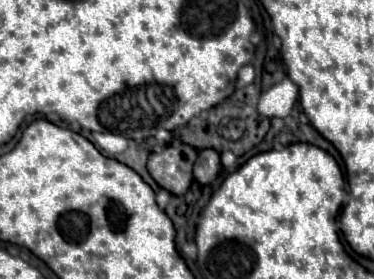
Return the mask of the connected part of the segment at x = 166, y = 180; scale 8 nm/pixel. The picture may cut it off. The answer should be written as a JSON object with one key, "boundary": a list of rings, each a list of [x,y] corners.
{"boundary":[[[184,143],[164,147],[160,153],[152,153],[148,159],[148,173],[152,179],[172,195],[184,195],[192,183],[192,165],[196,161],[196,149]]]}

